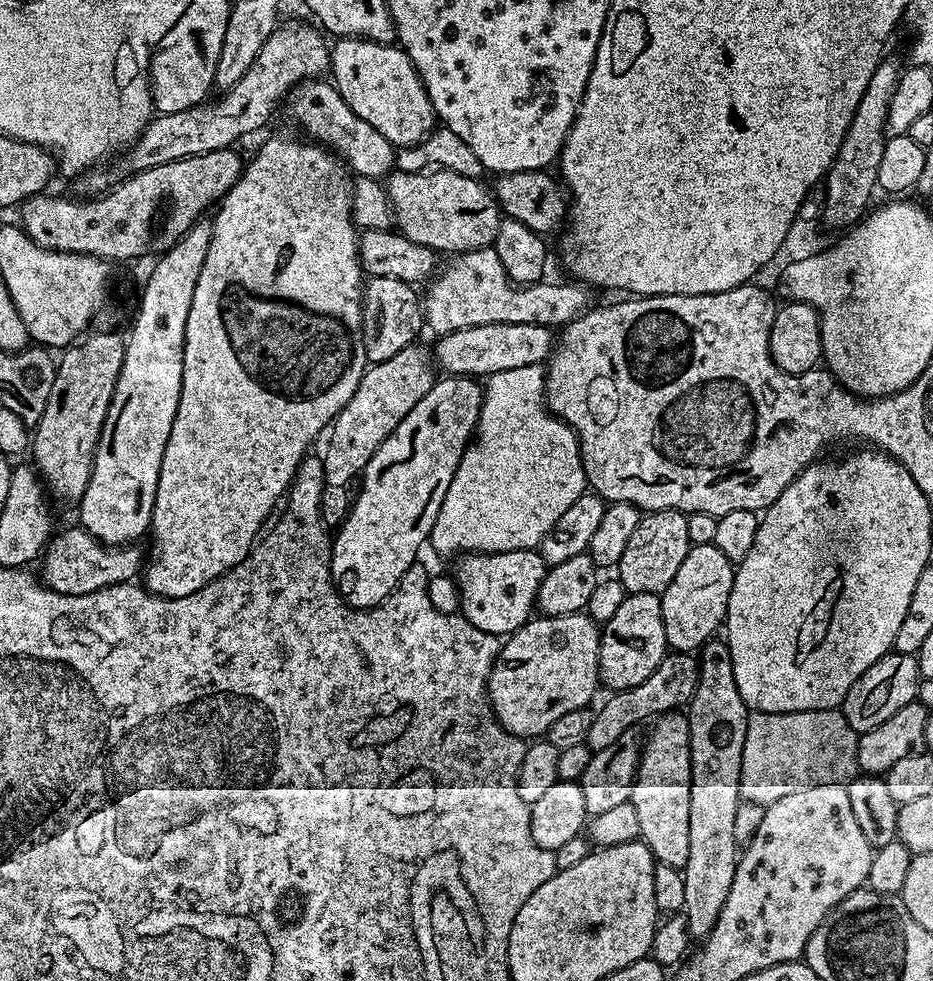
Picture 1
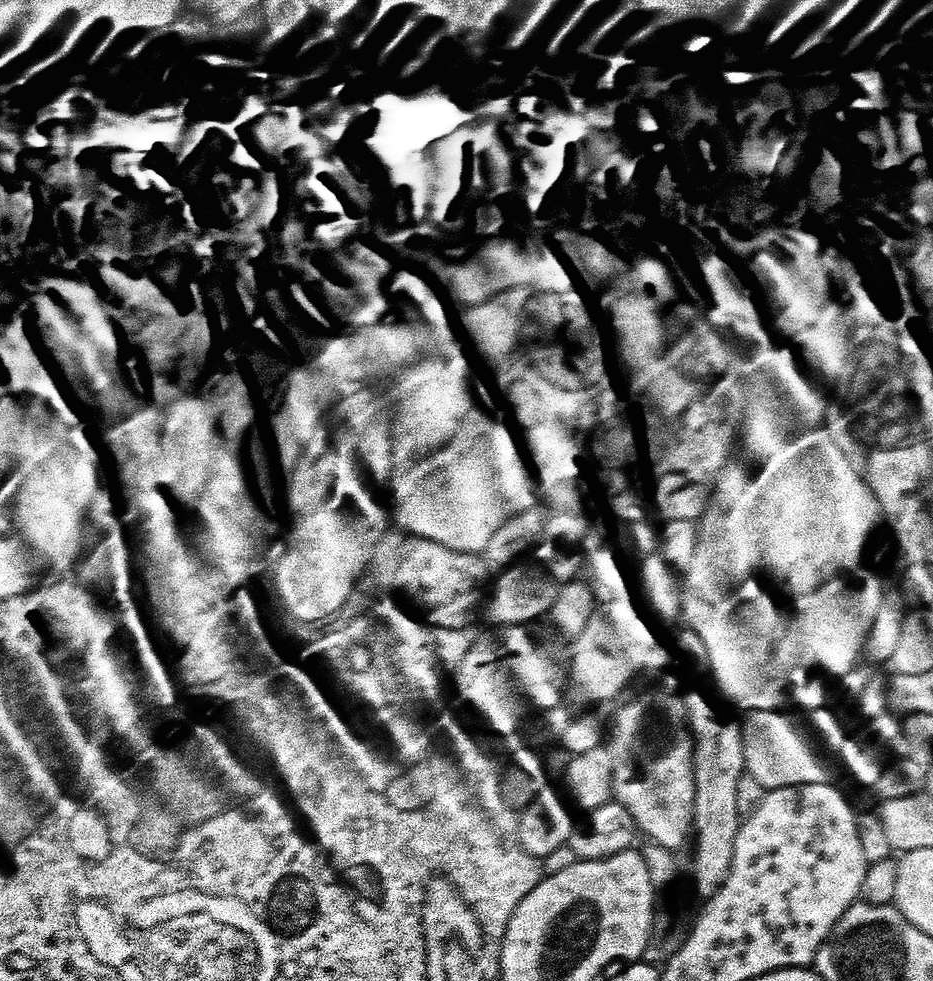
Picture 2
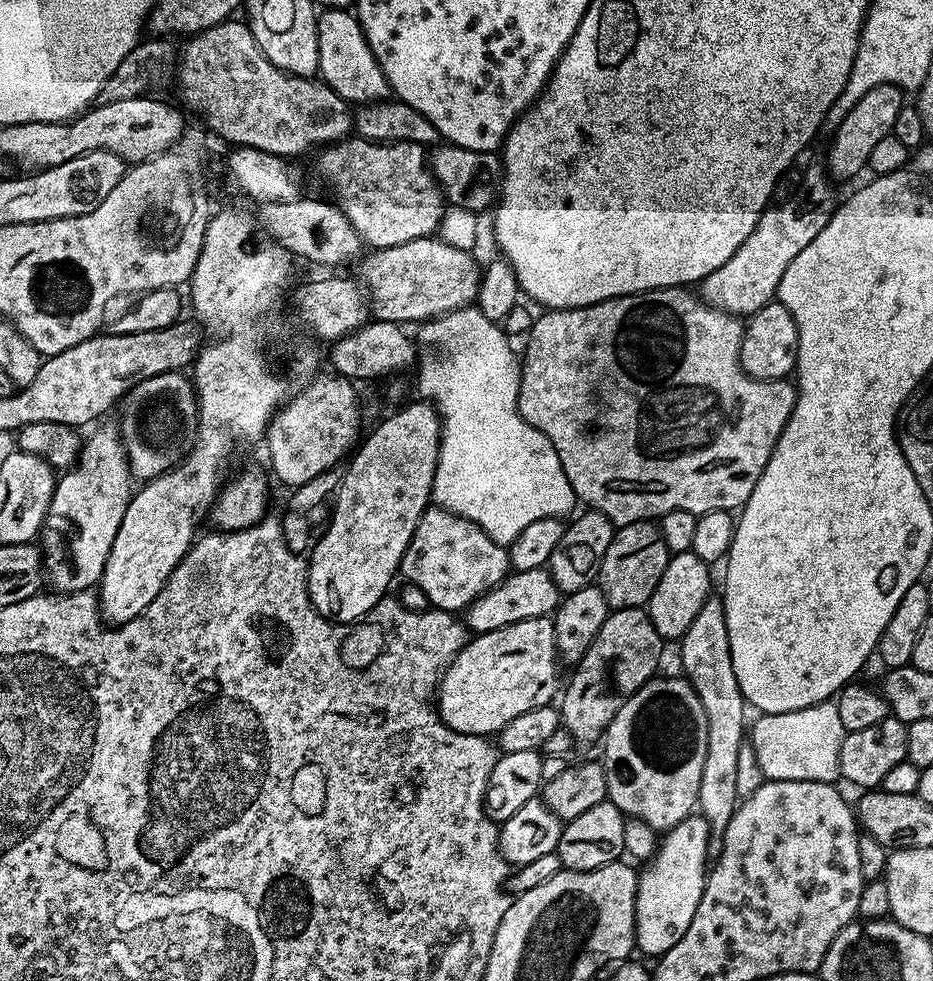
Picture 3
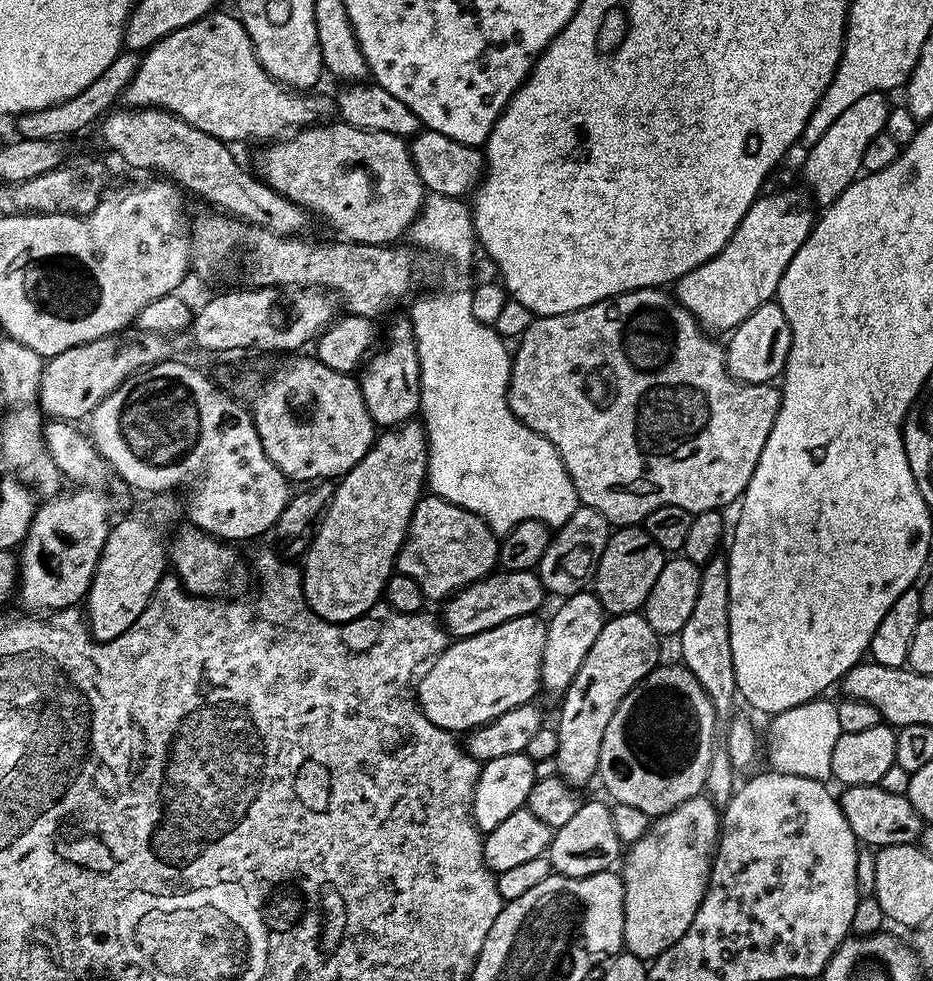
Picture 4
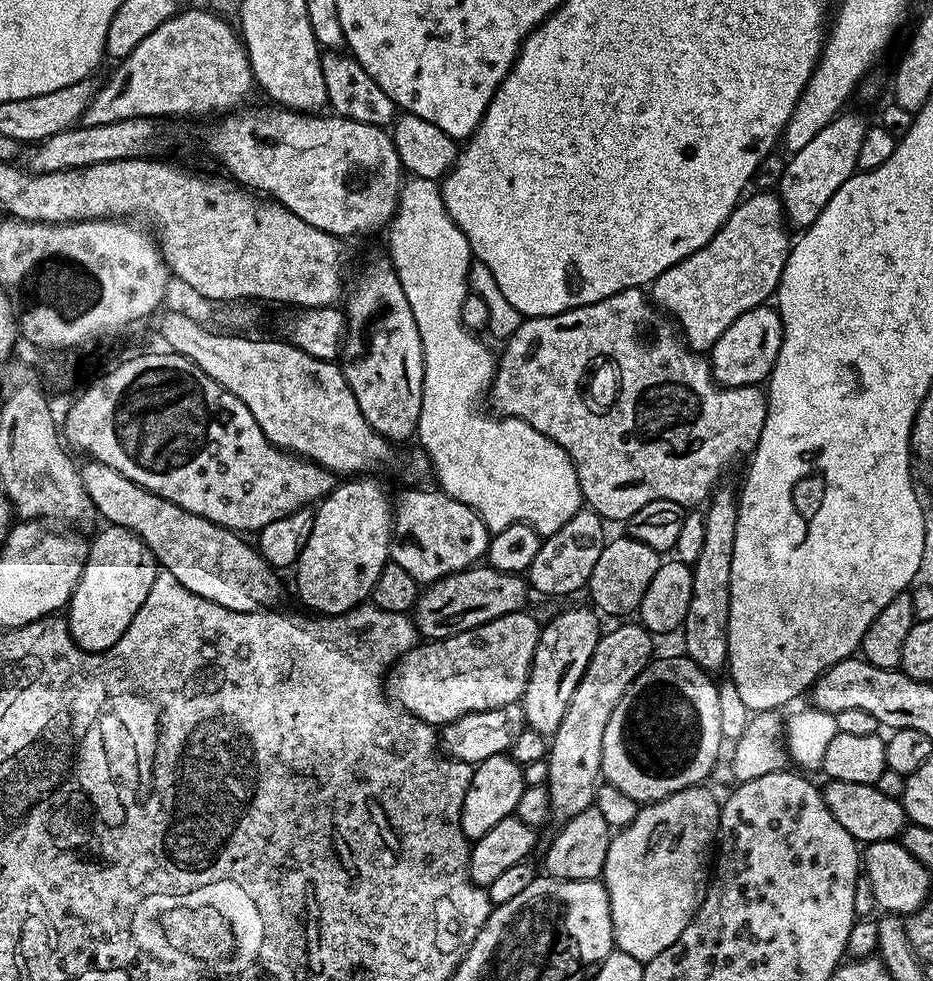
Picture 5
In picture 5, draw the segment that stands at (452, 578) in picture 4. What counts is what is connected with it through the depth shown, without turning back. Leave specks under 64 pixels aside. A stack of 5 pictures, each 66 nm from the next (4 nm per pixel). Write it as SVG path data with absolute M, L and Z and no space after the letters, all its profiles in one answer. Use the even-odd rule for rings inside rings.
M412 486L400 497L395 497L392 513L392 547L390 549L391 563L402 566L402 570L410 573L417 584L427 586L436 580L446 578L455 572L465 572L467 568L479 565L487 557L490 533L482 518L470 506L450 498L445 492L433 490L427 492L427 487Z

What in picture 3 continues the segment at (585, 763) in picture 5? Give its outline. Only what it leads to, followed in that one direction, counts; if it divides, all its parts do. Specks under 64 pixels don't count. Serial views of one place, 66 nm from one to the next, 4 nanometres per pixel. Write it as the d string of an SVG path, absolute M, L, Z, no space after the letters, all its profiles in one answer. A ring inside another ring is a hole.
M643 607L618 608L609 611L602 630L586 650L580 663L571 669L572 681L567 681L558 700L562 727L577 745L592 744L603 737L608 724L618 710L646 681L657 675L660 651L665 641L654 630L652 619Z

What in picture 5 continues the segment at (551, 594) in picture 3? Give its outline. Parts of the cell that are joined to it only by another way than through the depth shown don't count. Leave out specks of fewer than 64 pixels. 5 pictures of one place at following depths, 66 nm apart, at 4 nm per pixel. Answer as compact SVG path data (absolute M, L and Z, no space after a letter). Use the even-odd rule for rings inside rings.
M473 566L467 568L465 572L455 572L446 578L436 580L421 591L414 609L416 631L429 641L445 640L459 632L474 630L494 618L502 618L511 612L521 611L527 605L524 603L527 602L528 596L530 597L530 588L523 575L506 574L487 566ZM591 607L588 608L568 608L540 629L522 697L524 722L531 731L556 733L562 714L566 714L566 706L570 706L570 698L590 662L590 654L594 654L594 646L598 646L602 635L601 617Z

